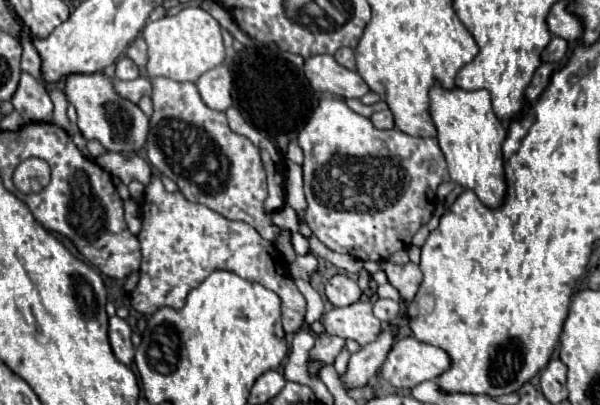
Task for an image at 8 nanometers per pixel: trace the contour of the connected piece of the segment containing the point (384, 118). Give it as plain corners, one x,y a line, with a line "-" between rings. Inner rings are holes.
386,110
386,112
376,112
376,114
372,116
372,122
374,122
376,128
394,128
394,116
392,116
390,110

